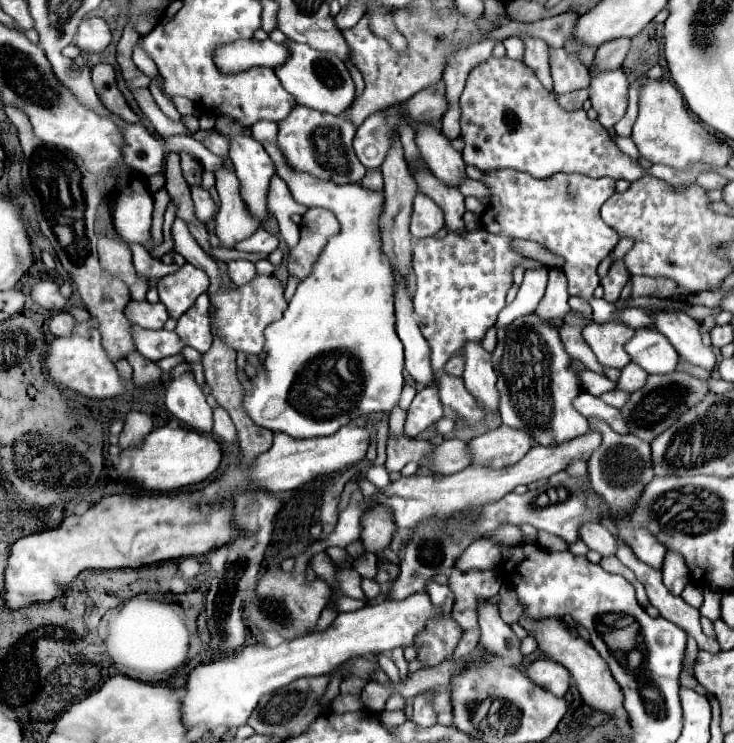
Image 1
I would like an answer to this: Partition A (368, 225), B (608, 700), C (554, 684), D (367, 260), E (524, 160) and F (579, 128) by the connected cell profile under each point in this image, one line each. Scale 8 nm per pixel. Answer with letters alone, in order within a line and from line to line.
A D
B
C
E F

